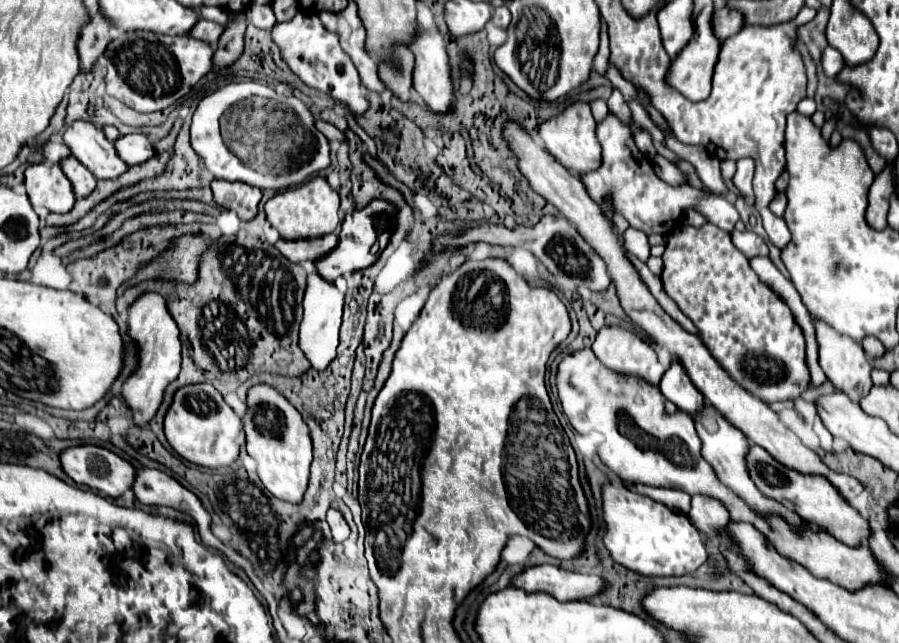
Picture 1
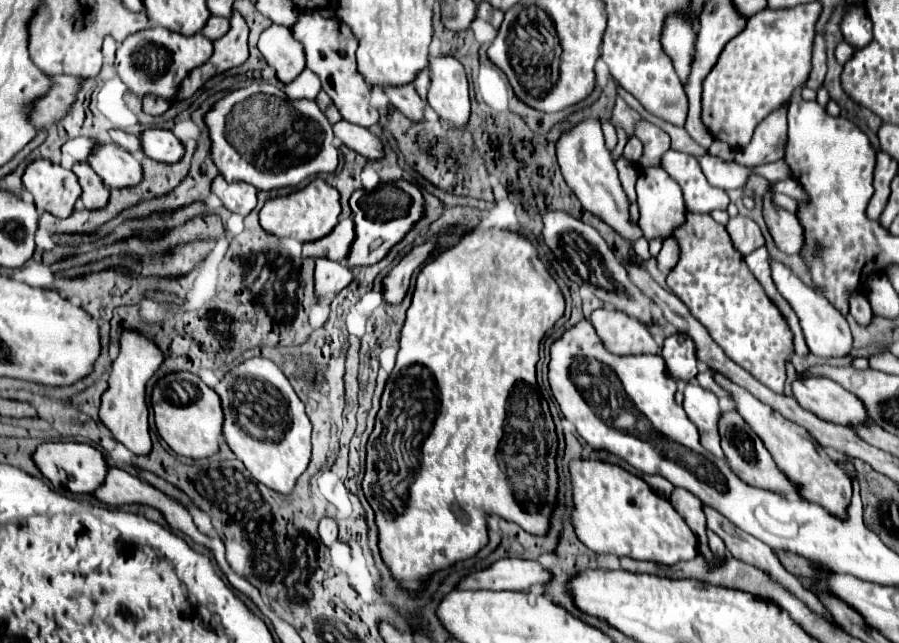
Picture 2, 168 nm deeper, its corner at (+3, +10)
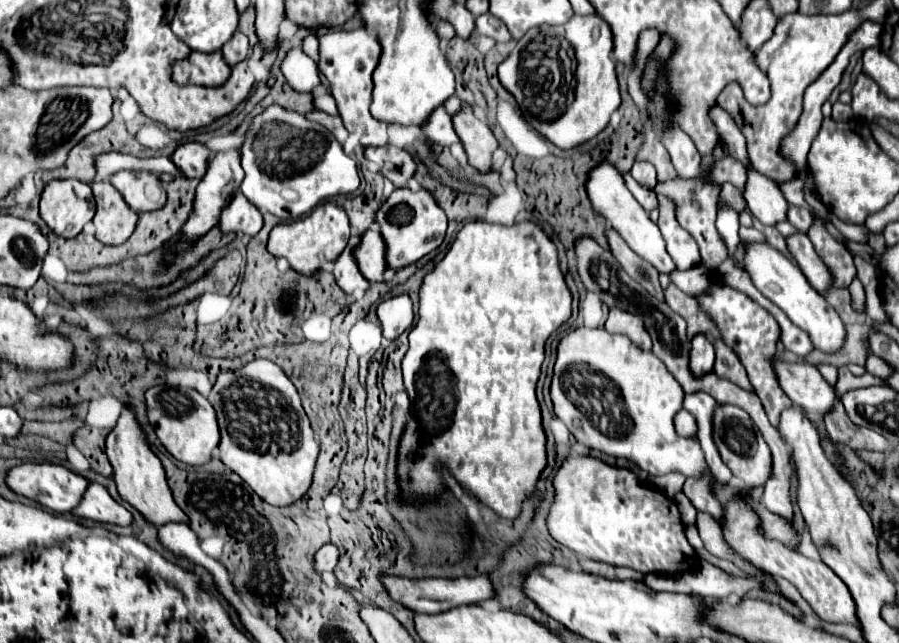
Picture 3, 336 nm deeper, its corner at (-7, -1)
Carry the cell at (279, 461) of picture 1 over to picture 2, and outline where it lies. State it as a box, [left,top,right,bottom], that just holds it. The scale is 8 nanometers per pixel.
[215,358,311,494]

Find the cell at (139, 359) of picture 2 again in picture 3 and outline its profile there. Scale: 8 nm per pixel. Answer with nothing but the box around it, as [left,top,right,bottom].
[107,407,189,527]

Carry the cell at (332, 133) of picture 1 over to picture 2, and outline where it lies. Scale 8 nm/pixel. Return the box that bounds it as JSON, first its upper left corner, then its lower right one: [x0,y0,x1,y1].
[333,120,383,160]

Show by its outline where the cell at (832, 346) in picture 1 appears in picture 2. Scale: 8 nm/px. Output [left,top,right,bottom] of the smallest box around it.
[771,260,853,360]

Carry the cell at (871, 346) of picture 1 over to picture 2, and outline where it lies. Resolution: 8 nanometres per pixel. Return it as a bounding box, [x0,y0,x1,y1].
[849,294,873,326]

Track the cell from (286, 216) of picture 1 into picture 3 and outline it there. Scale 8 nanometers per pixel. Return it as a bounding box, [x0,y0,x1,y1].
[269,203,349,275]

